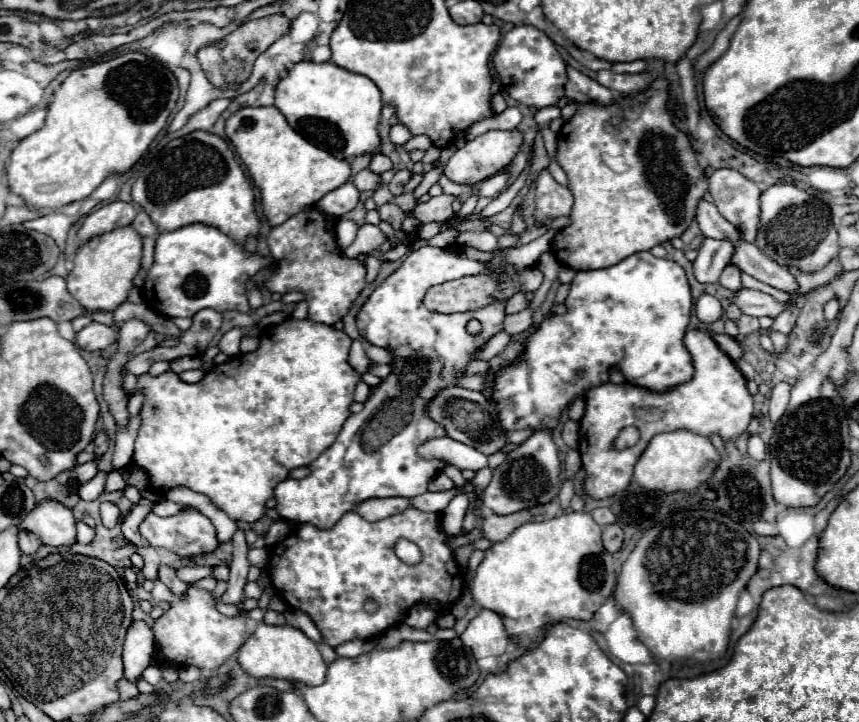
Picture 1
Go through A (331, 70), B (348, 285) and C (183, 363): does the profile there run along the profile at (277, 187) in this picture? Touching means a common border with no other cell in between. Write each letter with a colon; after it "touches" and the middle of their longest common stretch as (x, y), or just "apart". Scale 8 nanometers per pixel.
A: touches (307, 139)
B: touches (293, 215)
C: apart

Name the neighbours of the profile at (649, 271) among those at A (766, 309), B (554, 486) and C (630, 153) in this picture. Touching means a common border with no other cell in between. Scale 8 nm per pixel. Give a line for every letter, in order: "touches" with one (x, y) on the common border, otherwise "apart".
A: apart
B: touches (543, 429)
C: touches (615, 263)

